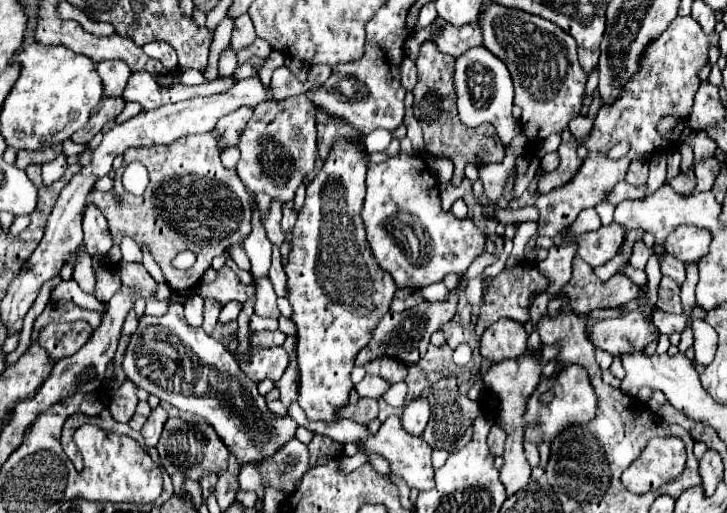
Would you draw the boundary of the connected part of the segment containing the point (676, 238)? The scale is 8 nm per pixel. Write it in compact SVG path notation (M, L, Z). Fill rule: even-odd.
M681 224L665 240L665 250L683 264L689 264L699 262L709 252L709 244L711 244L709 230L691 224Z

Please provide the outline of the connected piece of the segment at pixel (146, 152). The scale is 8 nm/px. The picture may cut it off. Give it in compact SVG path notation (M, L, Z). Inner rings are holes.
M213 132L199 134L195 138L179 138L169 146L125 150L125 164L135 160L147 166L151 178L143 196L133 196L123 190L121 170L117 170L111 194L97 190L89 192L87 202L95 202L99 206L113 234L113 248L105 258L111 266L117 266L121 262L119 242L123 234L129 234L137 244L147 244L151 248L151 254L161 266L165 282L173 292L197 290L203 272L211 266L211 260L233 244L243 244L243 240L251 234L251 194L235 170L223 168ZM113 196L119 196L121 200L117 204L109 202ZM183 250L191 250L197 260L189 270L173 270L171 262Z

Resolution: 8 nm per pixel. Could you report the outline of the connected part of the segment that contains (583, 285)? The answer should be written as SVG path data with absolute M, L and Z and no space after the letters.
M581 258L573 260L573 278L561 290L571 298L569 308L577 314L587 314L595 308L615 308L639 294L639 286L625 274L613 276L607 284L595 276L593 268L585 264Z

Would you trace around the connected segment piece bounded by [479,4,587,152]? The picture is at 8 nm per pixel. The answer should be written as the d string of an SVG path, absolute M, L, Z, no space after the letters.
M491 4L485 14L479 16L479 26L483 30L483 44L487 50L491 50L497 58L501 58L513 78L515 84L515 104L521 106L521 128L529 138L527 150L535 152L539 142L549 134L561 134L563 128L567 128L569 120L579 114L583 100L585 100L585 70L581 70L581 64L577 60L577 42L571 34L565 34L557 24L543 20L539 16L519 12L513 8L505 8L499 4Z

